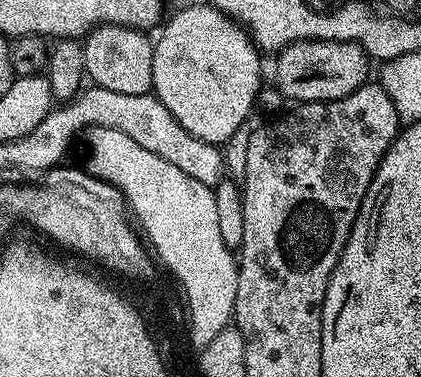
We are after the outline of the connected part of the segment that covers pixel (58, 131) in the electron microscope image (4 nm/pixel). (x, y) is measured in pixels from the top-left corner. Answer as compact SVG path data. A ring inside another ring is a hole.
M95 85L88 87L64 104L55 106L36 126L38 133L42 133L42 149L34 149L34 173L59 166L64 161L62 159L68 149L67 144L79 133L81 127L101 127L123 131L124 135L135 140L144 150L159 155L165 162L172 163L186 175L191 175L197 182L213 187L221 181L224 175L221 148L196 139L186 131L153 93L127 95Z

